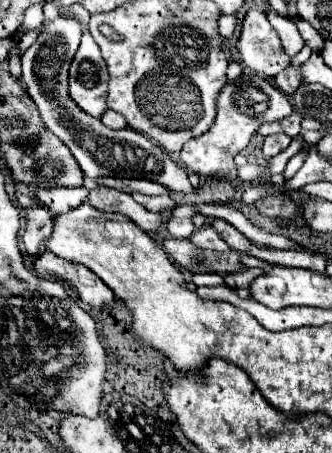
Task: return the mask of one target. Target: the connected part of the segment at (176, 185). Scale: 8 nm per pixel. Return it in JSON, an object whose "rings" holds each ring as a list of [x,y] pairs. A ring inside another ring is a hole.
{"rings":[[[56,18],[46,24],[46,32],[22,54],[22,82],[26,82],[26,90],[30,98],[36,102],[42,122],[46,128],[56,134],[76,156],[82,172],[92,178],[148,178],[158,184],[168,186],[174,192],[194,192],[194,186],[188,182],[188,174],[180,168],[172,158],[158,148],[150,138],[134,132],[132,128],[114,130],[100,122],[100,118],[88,116],[74,100],[70,100],[68,92],[68,68],[78,50],[82,36],[82,28],[76,20]]]}

